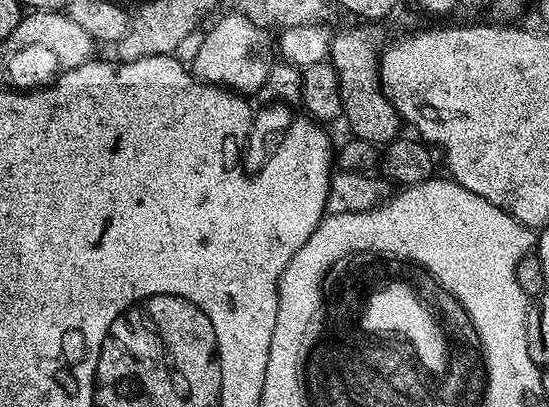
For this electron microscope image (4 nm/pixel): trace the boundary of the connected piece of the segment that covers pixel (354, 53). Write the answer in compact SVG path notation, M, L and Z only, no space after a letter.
M374 27L355 28L352 32L332 35L329 62L339 79L339 97L343 100L343 116L351 127L350 135L376 146L386 146L400 135L399 112L379 87L379 61L375 48Z

